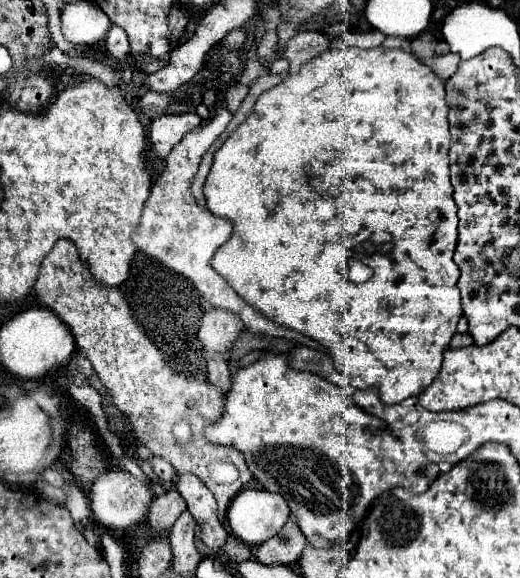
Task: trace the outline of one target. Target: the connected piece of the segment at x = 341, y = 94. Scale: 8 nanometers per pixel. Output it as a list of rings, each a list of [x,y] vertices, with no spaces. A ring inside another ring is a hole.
[[[343,46],[342,48],[328,50],[324,52],[322,56],[310,60],[306,66],[302,66],[298,74],[288,74],[288,76],[284,78],[282,84],[278,84],[278,86],[266,90],[266,92],[256,100],[252,114],[250,114],[250,116],[248,116],[230,136],[228,136],[228,140],[222,144],[222,148],[214,154],[214,164],[212,164],[212,168],[210,168],[210,174],[208,174],[208,178],[206,178],[206,184],[204,184],[206,206],[208,206],[214,214],[224,216],[224,218],[232,220],[232,224],[234,224],[234,230],[232,230],[230,240],[228,240],[226,244],[222,244],[222,246],[216,250],[216,254],[214,254],[214,258],[212,258],[212,268],[214,268],[222,278],[226,278],[228,284],[230,284],[246,302],[254,304],[264,316],[268,316],[270,320],[276,320],[276,322],[282,324],[282,326],[288,326],[288,328],[292,328],[292,330],[298,330],[298,332],[310,336],[312,340],[320,342],[322,346],[326,346],[326,348],[332,352],[332,356],[334,356],[336,370],[339,372],[346,372],[354,388],[362,388],[362,390],[364,390],[364,388],[370,388],[370,386],[378,386],[378,388],[380,388],[380,398],[382,398],[386,404],[396,404],[396,402],[406,400],[408,396],[416,396],[416,394],[422,390],[422,386],[428,386],[428,384],[434,380],[434,376],[438,374],[438,370],[440,370],[440,366],[442,366],[442,352],[448,348],[450,338],[456,334],[456,324],[458,324],[458,320],[460,320],[460,316],[462,316],[462,308],[460,308],[460,290],[458,290],[458,286],[456,286],[456,284],[458,284],[458,278],[460,278],[460,270],[458,270],[456,262],[452,260],[454,250],[456,250],[456,242],[458,242],[458,216],[456,216],[456,202],[454,202],[454,198],[452,198],[454,188],[452,188],[452,184],[450,184],[450,174],[448,174],[448,152],[450,152],[450,138],[452,138],[452,136],[450,136],[450,124],[448,124],[448,110],[450,110],[450,108],[448,108],[448,104],[446,104],[446,88],[444,88],[444,86],[446,86],[446,82],[444,82],[440,76],[436,76],[436,74],[432,72],[430,66],[422,64],[422,62],[416,58],[416,54],[406,52],[406,50],[386,50],[386,48],[382,48],[382,46],[372,48],[372,50],[362,50],[362,48],[354,48],[354,46]],[[352,258],[364,262],[366,266],[370,266],[370,268],[374,270],[374,276],[372,276],[370,280],[362,282],[362,284],[354,284],[354,282],[346,276],[346,274],[348,274],[348,260],[352,260]]]

